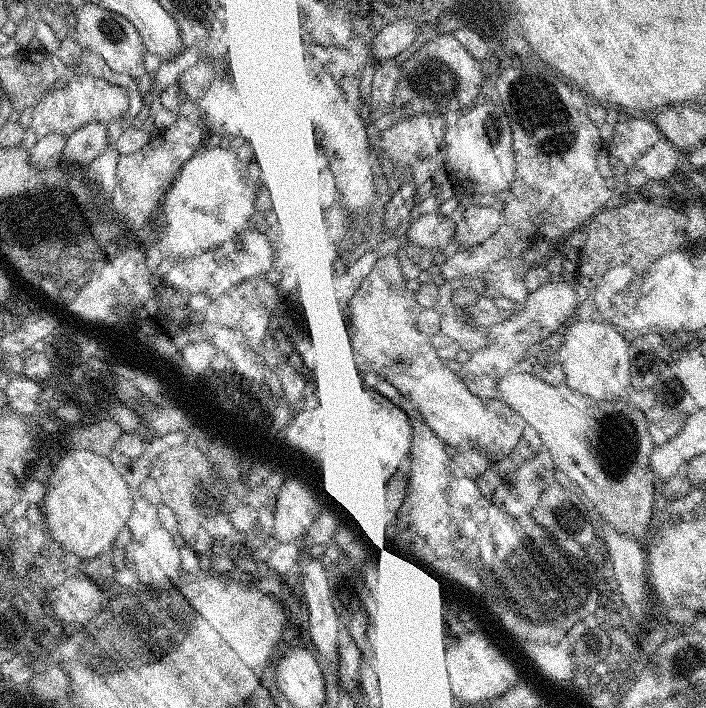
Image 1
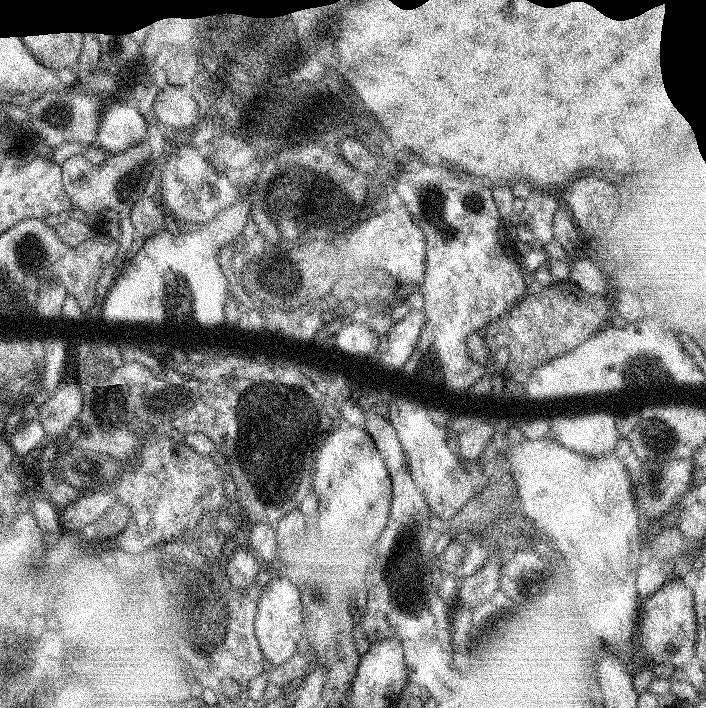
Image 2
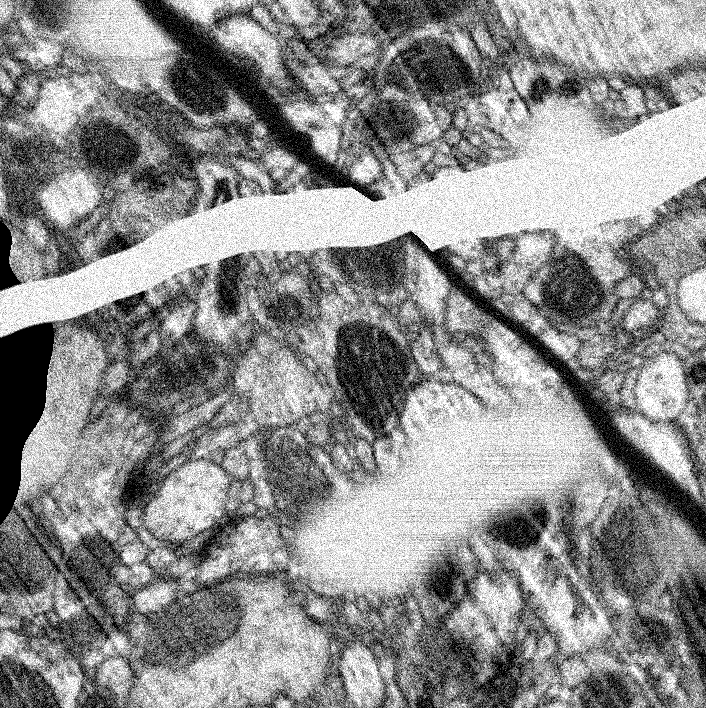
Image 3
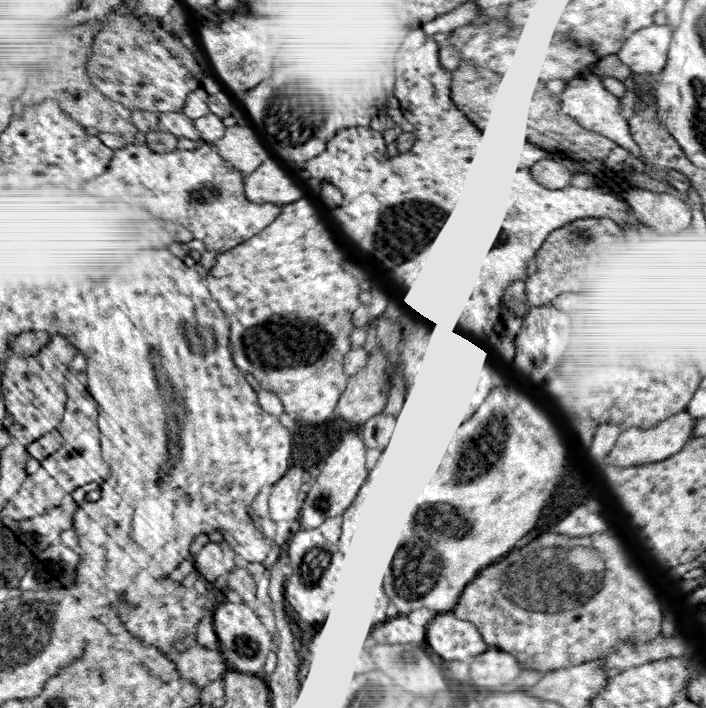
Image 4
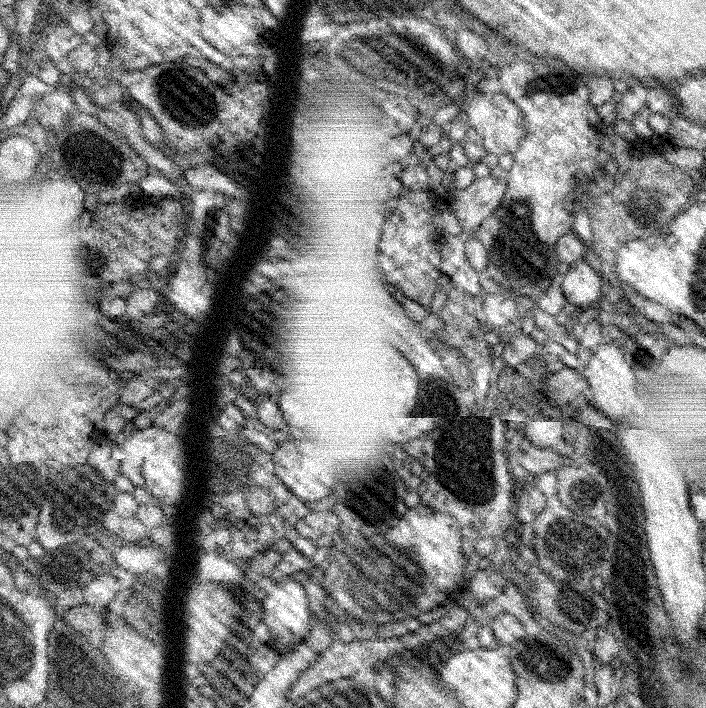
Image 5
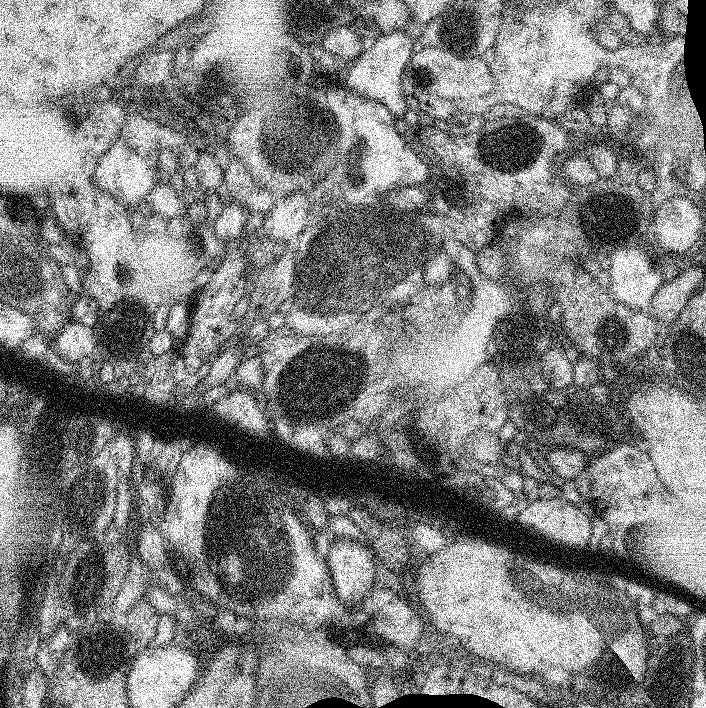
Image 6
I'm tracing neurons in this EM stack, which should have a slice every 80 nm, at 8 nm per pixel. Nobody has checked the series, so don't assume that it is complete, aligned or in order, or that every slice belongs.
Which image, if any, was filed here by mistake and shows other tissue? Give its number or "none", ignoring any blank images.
4

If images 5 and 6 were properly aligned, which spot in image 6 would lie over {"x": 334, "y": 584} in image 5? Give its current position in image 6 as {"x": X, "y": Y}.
{"x": 293, "y": 554}

